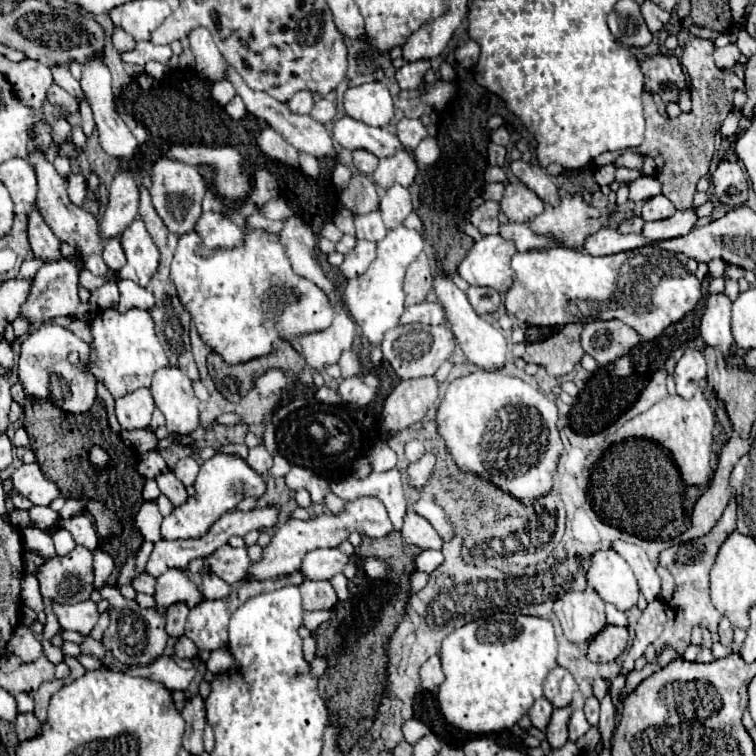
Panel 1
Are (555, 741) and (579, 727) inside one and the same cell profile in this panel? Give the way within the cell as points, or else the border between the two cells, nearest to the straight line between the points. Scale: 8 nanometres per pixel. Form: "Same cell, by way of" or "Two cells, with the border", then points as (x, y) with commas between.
Two cells, with the border (569, 740), (568, 724), (571, 715), (573, 714), (573, 709)

